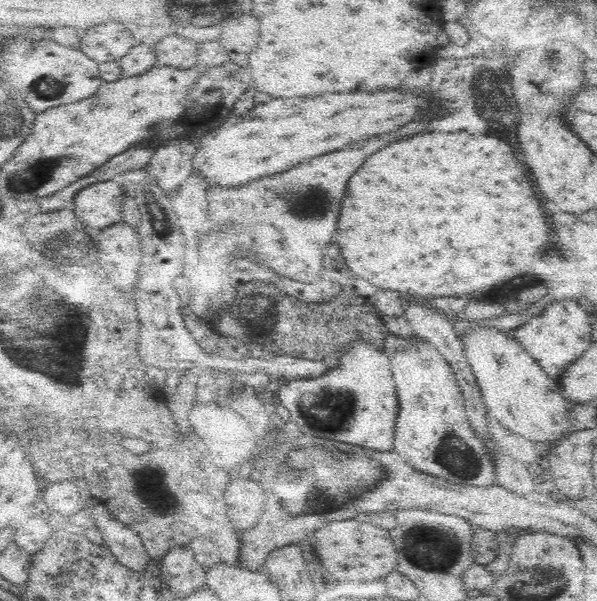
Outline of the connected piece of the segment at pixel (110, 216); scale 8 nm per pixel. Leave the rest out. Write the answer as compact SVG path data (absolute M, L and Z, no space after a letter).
M116 179L98 181L78 191L74 213L92 233L110 227L123 219L124 191Z

